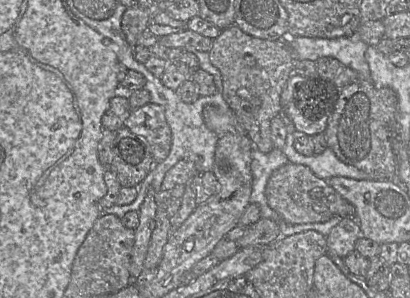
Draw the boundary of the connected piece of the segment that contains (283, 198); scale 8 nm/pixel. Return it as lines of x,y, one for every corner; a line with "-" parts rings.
288,163
275,170
267,182
266,197
269,206
278,213
285,222
290,224
323,223
333,217
356,219
355,207
332,188
326,180
317,177
311,169
305,165

